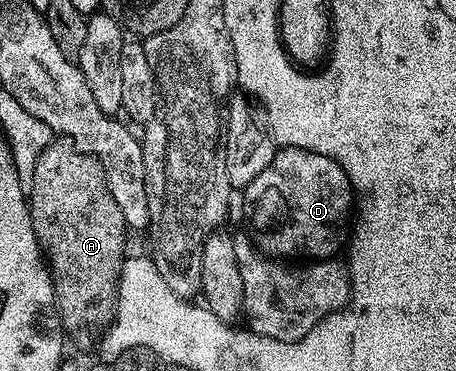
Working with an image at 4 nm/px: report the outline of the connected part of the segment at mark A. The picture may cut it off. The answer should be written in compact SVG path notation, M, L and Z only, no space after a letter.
M54 140L49 143L47 148L39 156L39 164L35 164L35 176L33 181L28 183L27 197L29 200L29 215L33 231L37 237L37 243L41 245L41 253L48 265L50 274L53 275L53 300L57 303L57 314L61 318L61 325L70 335L77 334L80 330L83 332L93 332L93 324L99 323L101 319L111 317L117 305L117 277L121 274L121 263L126 257L125 234L127 227L123 220L123 212L119 212L119 204L115 204L115 196L107 188L107 180L99 160L92 154L85 154L78 150L72 142L68 140Z

